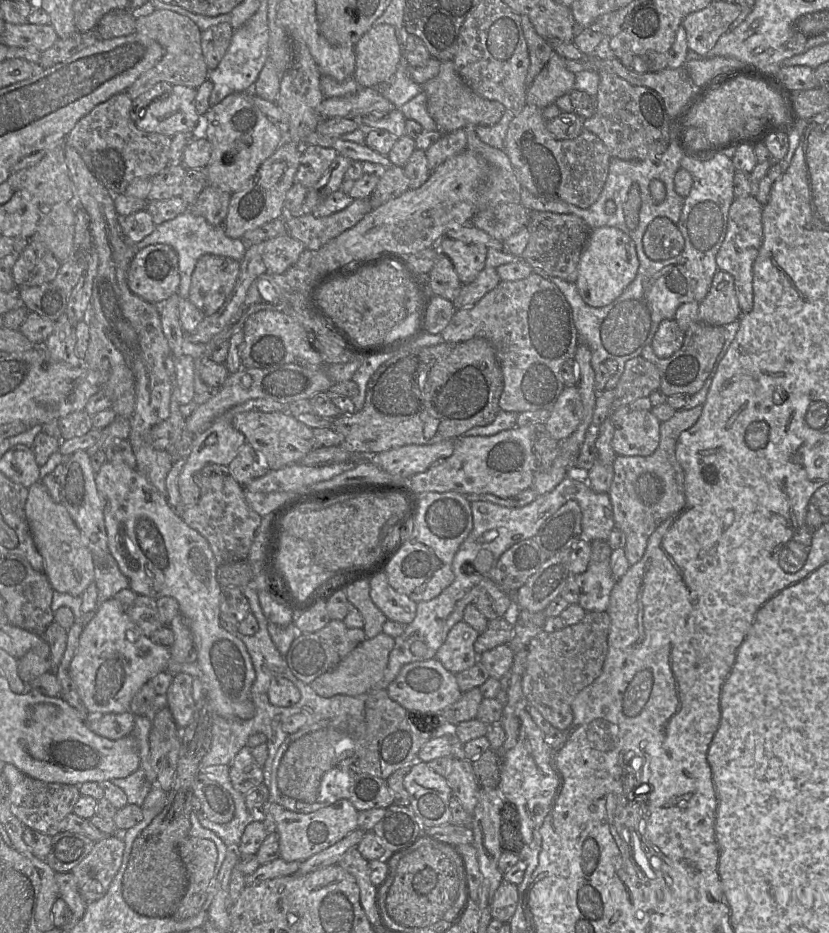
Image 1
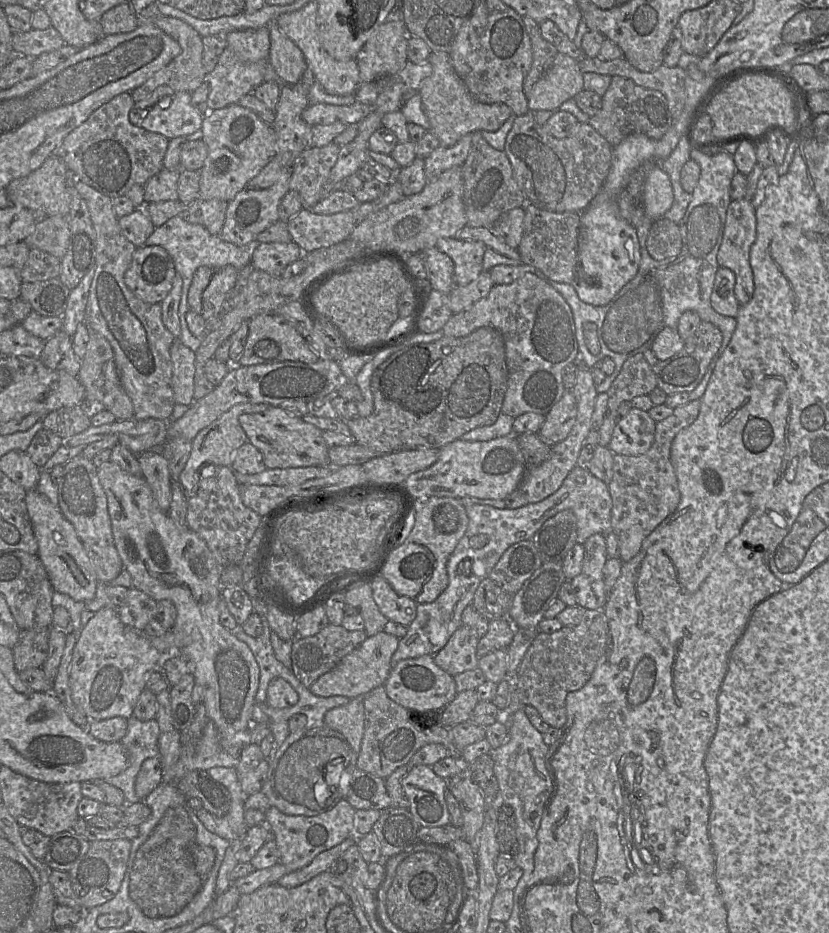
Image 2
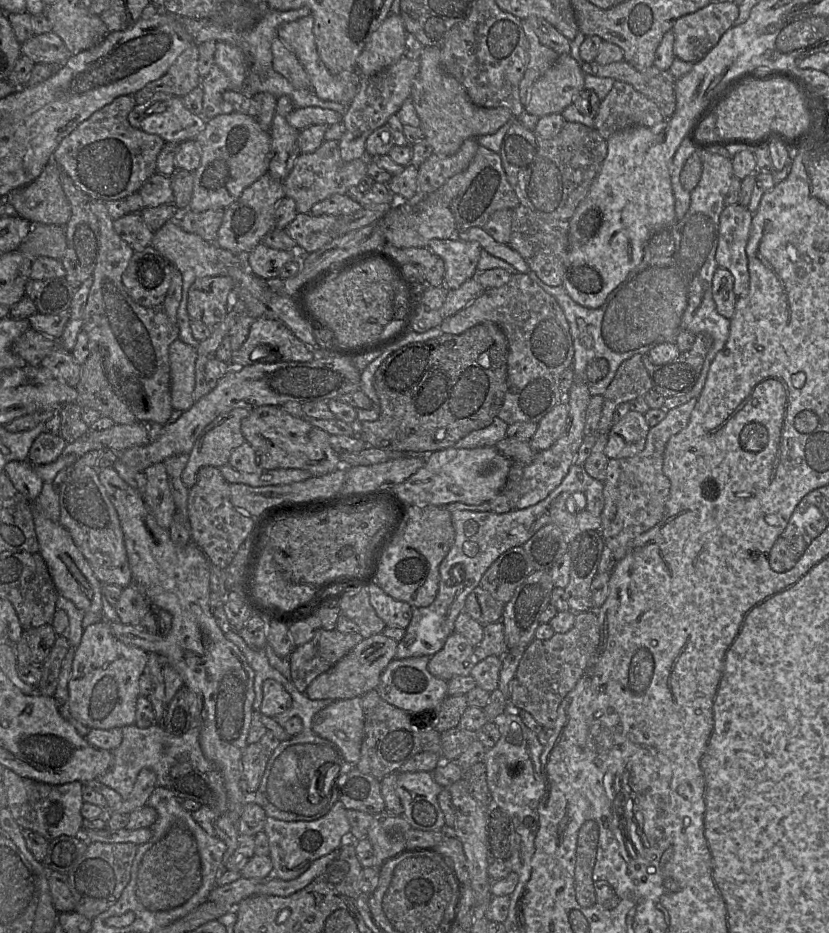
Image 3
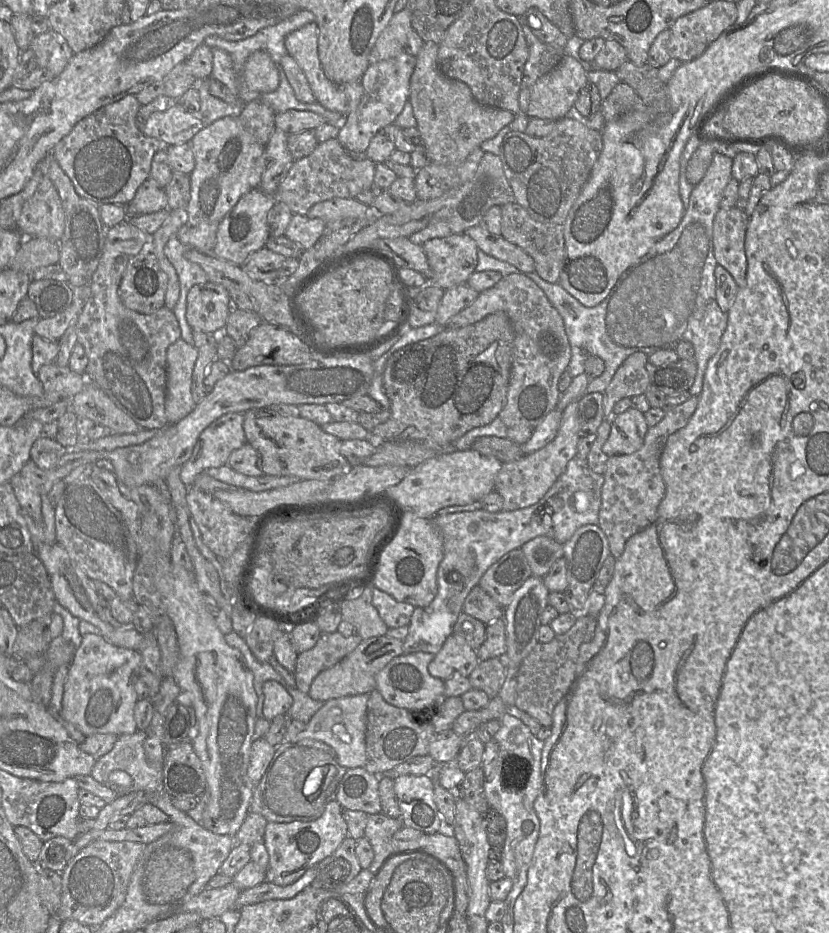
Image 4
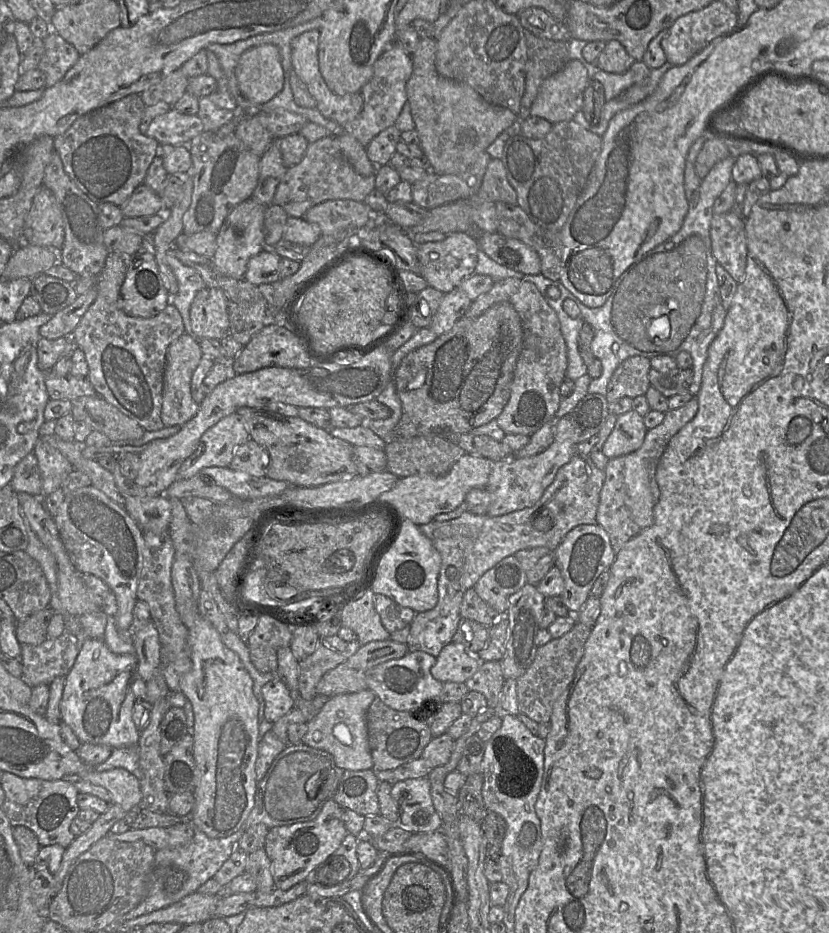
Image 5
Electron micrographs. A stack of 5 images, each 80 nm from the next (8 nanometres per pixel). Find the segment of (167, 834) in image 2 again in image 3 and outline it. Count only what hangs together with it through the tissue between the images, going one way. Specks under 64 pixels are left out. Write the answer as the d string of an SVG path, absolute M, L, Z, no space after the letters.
M174 823L167 834L144 854L136 873L136 897L149 911L166 911L188 901L201 884L197 843L184 823Z

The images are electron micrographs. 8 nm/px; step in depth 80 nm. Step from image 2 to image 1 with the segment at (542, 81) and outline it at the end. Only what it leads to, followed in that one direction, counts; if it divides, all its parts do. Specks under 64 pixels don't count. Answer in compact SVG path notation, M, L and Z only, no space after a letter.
M554 52L546 66L527 89L527 104L546 108L574 89L576 74L569 71L565 59Z

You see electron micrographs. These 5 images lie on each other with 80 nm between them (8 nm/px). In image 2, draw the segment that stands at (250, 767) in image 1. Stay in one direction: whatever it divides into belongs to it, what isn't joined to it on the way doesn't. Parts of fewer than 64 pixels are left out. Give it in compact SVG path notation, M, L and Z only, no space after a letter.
M246 744L242 748L235 771L245 796L261 791L268 769L269 763L259 744Z

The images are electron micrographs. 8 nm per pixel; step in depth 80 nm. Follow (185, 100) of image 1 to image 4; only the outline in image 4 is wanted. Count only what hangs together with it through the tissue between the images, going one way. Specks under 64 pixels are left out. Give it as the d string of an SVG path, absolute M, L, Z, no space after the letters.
M175 102L164 111L152 113L147 119L143 134L158 139L168 147L190 143L204 127L199 118L188 113Z

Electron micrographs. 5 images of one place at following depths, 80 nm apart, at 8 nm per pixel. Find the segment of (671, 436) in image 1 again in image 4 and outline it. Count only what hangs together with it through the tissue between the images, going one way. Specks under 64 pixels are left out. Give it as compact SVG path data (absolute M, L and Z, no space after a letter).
M698 396L666 409L664 418L654 427L649 427L643 446L629 455L609 457L603 474L601 507L598 526L609 543L610 554L618 559L630 537L649 527L657 519L657 510L665 496L666 486L661 476L660 458L668 437L685 427L696 410Z

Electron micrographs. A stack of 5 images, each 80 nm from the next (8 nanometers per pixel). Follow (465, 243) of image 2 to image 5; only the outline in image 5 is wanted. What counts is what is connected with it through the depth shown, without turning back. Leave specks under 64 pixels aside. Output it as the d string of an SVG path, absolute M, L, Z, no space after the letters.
M472 231L455 232L446 235L442 241L416 245L419 274L426 280L428 286L435 288L443 294L459 289L460 284L474 274L479 246L476 234L473 234Z

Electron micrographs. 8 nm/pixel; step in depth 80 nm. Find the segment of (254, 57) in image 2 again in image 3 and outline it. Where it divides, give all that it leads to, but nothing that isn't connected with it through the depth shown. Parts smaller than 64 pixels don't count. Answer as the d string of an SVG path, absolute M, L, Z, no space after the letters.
M217 42L214 54L215 65L220 67L231 82L230 90L244 92L244 81L248 75L248 57L237 46Z

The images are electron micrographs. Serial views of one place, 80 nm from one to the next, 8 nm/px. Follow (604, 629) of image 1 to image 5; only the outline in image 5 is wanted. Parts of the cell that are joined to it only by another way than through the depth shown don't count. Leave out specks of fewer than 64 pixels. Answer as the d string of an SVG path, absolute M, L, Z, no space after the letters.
M576 622L574 627L560 638L553 638L544 646L539 646L536 656L517 681L517 700L520 714L529 717L538 724L550 724L554 703L570 686L580 663L584 646L592 628Z

